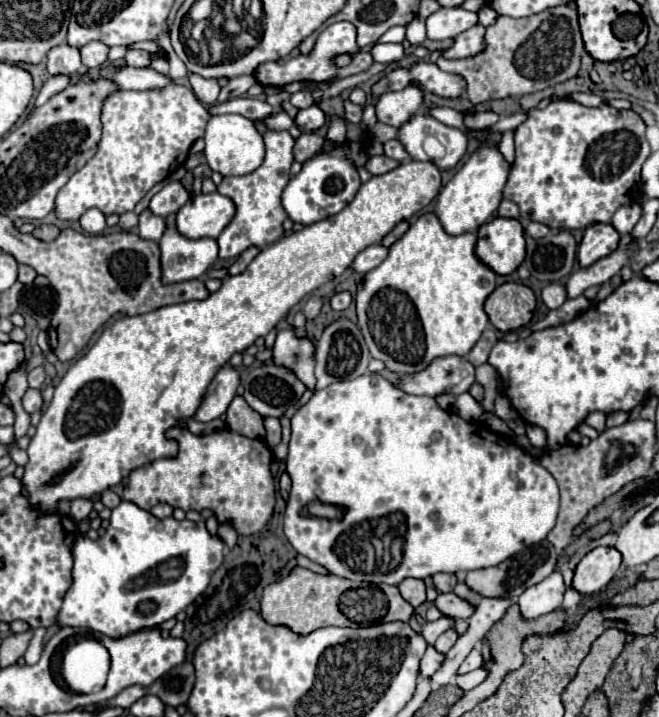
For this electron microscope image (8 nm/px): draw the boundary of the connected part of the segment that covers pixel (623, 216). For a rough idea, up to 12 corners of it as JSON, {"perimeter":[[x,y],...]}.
{"perimeter":[[639,203],[621,205],[611,223],[621,235],[641,217]]}

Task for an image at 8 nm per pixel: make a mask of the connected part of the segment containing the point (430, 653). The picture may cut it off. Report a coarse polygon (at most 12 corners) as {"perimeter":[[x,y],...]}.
{"perimeter":[[433,645],[421,659],[421,677],[431,677],[445,655]]}

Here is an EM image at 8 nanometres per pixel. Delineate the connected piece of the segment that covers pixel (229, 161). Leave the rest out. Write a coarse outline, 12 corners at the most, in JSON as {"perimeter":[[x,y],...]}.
{"perimeter":[[213,115],[205,131],[211,171],[253,173],[265,143],[243,115]]}

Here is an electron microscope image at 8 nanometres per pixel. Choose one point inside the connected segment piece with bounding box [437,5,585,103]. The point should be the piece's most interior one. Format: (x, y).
(521, 56)

